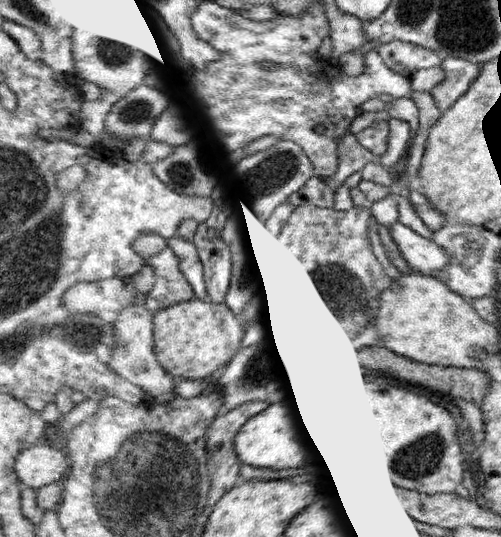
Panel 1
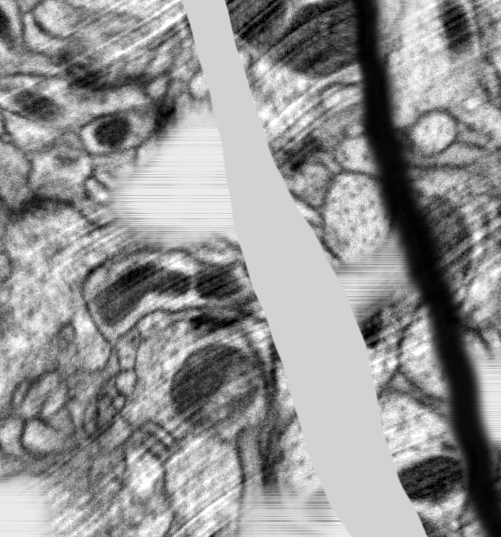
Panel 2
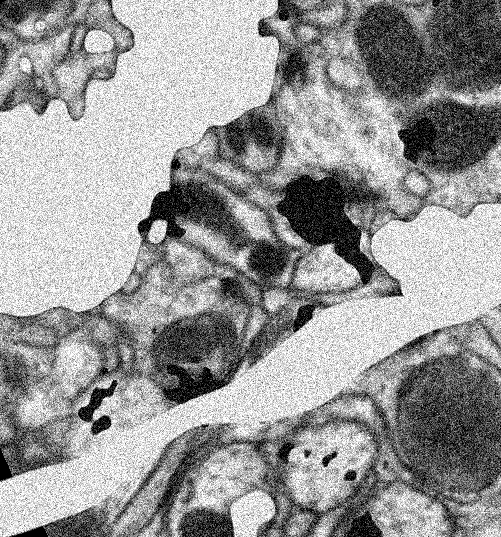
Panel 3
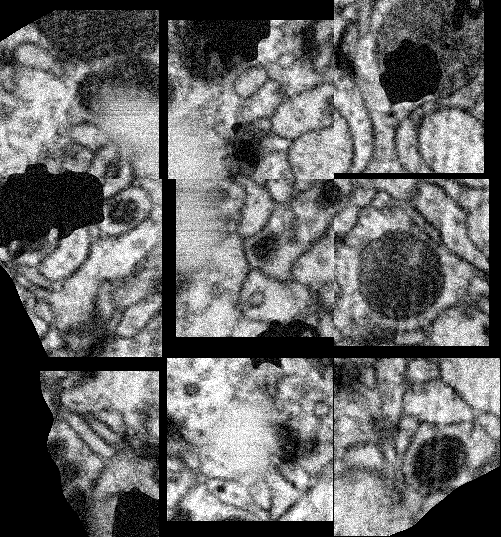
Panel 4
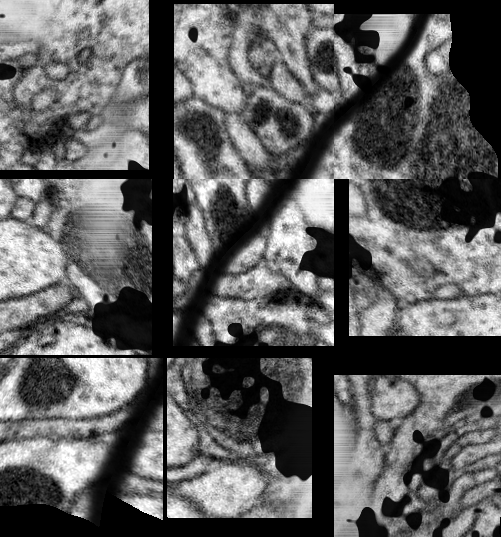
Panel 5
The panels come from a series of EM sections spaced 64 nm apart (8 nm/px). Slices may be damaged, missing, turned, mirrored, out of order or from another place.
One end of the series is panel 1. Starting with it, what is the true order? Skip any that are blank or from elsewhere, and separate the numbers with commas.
1, 2, 3, 5, 4

